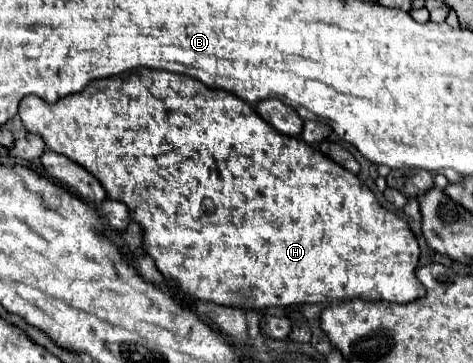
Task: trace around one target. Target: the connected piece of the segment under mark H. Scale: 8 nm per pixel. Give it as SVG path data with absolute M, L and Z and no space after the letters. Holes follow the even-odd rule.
M141 68L133 73L119 73L117 77L109 77L105 81L93 81L81 91L69 97L61 97L57 103L47 103L37 95L29 95L19 103L19 117L23 127L29 133L41 135L45 145L69 157L71 161L85 167L93 173L107 195L111 199L123 201L129 207L131 219L141 225L143 229L143 249L149 257L153 257L157 269L165 277L167 283L175 283L177 291L185 293L195 301L207 301L223 307L239 307L239 309L267 309L267 307L287 307L297 303L325 303L325 301L349 301L349 299L363 299L363 301L395 301L395 303L411 303L417 297L425 295L425 287L415 277L415 267L419 261L419 245L415 235L409 231L407 223L399 219L395 213L383 209L375 195L361 185L361 181L349 173L347 169L339 167L335 161L329 161L311 145L305 145L301 139L295 137L281 137L269 123L257 117L255 107L245 105L245 101L233 97L231 93L213 91L201 81L186 75L170 73L161 70ZM211 199L213 209L205 211L203 203Z

